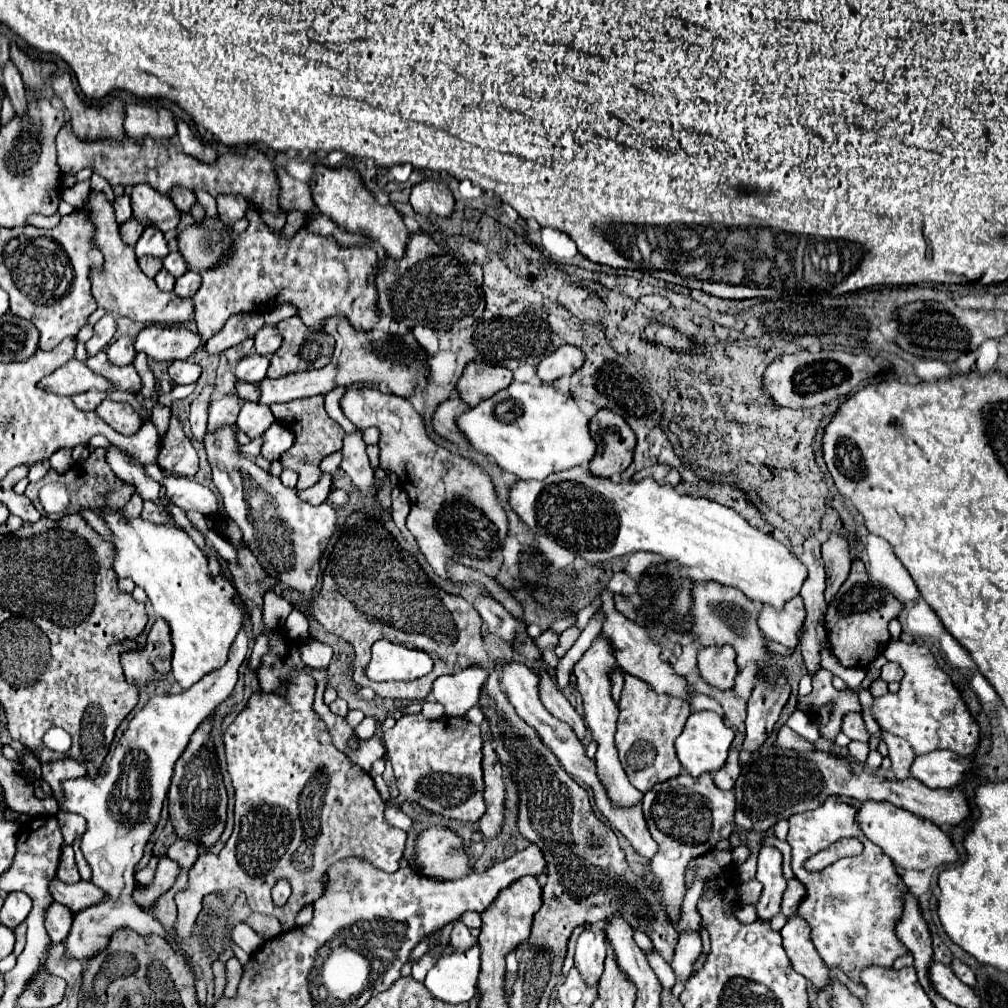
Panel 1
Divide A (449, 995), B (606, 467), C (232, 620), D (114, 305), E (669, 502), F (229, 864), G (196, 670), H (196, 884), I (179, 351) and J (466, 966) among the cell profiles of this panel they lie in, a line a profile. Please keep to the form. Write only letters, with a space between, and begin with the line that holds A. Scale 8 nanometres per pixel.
A J
B
C G
D
E
F H
I

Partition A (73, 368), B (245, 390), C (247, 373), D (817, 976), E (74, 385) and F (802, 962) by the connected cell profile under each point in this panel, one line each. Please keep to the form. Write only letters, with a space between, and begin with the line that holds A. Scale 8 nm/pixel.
A E
B
C
D F

